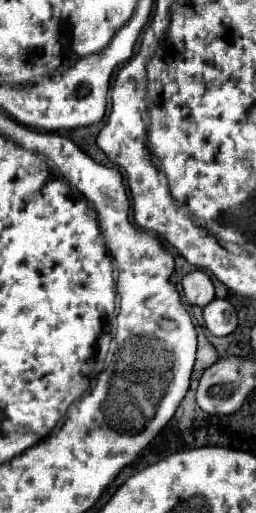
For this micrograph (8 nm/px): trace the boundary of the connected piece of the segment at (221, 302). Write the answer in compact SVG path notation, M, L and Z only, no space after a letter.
M214 299L204 307L204 325L216 337L226 337L236 329L236 309L226 299Z

